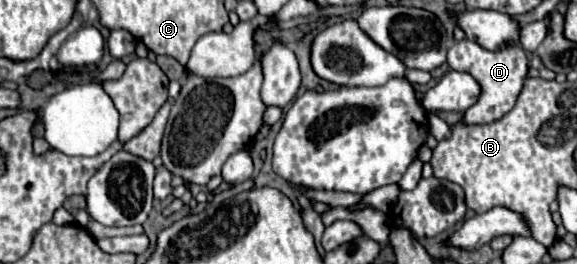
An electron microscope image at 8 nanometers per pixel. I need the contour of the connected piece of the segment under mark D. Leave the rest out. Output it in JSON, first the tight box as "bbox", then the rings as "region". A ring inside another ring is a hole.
{"bbox":[448,40,528,124],"region":[[[460,40],[448,50],[448,66],[458,72],[468,72],[480,84],[478,102],[462,116],[464,124],[490,124],[508,114],[528,78],[528,56],[520,46],[508,46],[500,52],[490,52],[472,40]]]}

